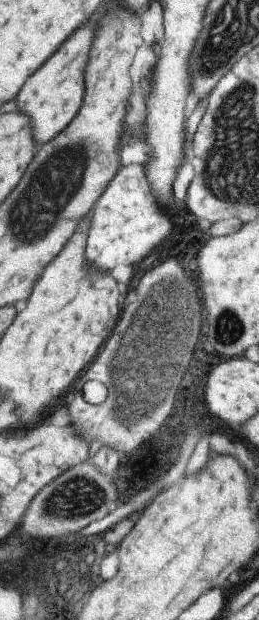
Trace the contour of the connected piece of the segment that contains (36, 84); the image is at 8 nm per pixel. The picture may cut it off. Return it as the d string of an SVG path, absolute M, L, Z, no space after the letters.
M87 21L85 25L81 25L81 29L75 29L69 35L69 41L65 41L61 49L57 49L57 53L53 53L53 57L49 57L49 61L45 61L45 65L41 65L41 69L37 69L37 73L33 73L29 81L25 81L23 89L17 95L17 109L23 111L23 117L31 119L37 147L57 137L69 125L69 121L73 121L81 107L85 95L87 51L91 47L95 33L93 25L95 25L93 21Z

